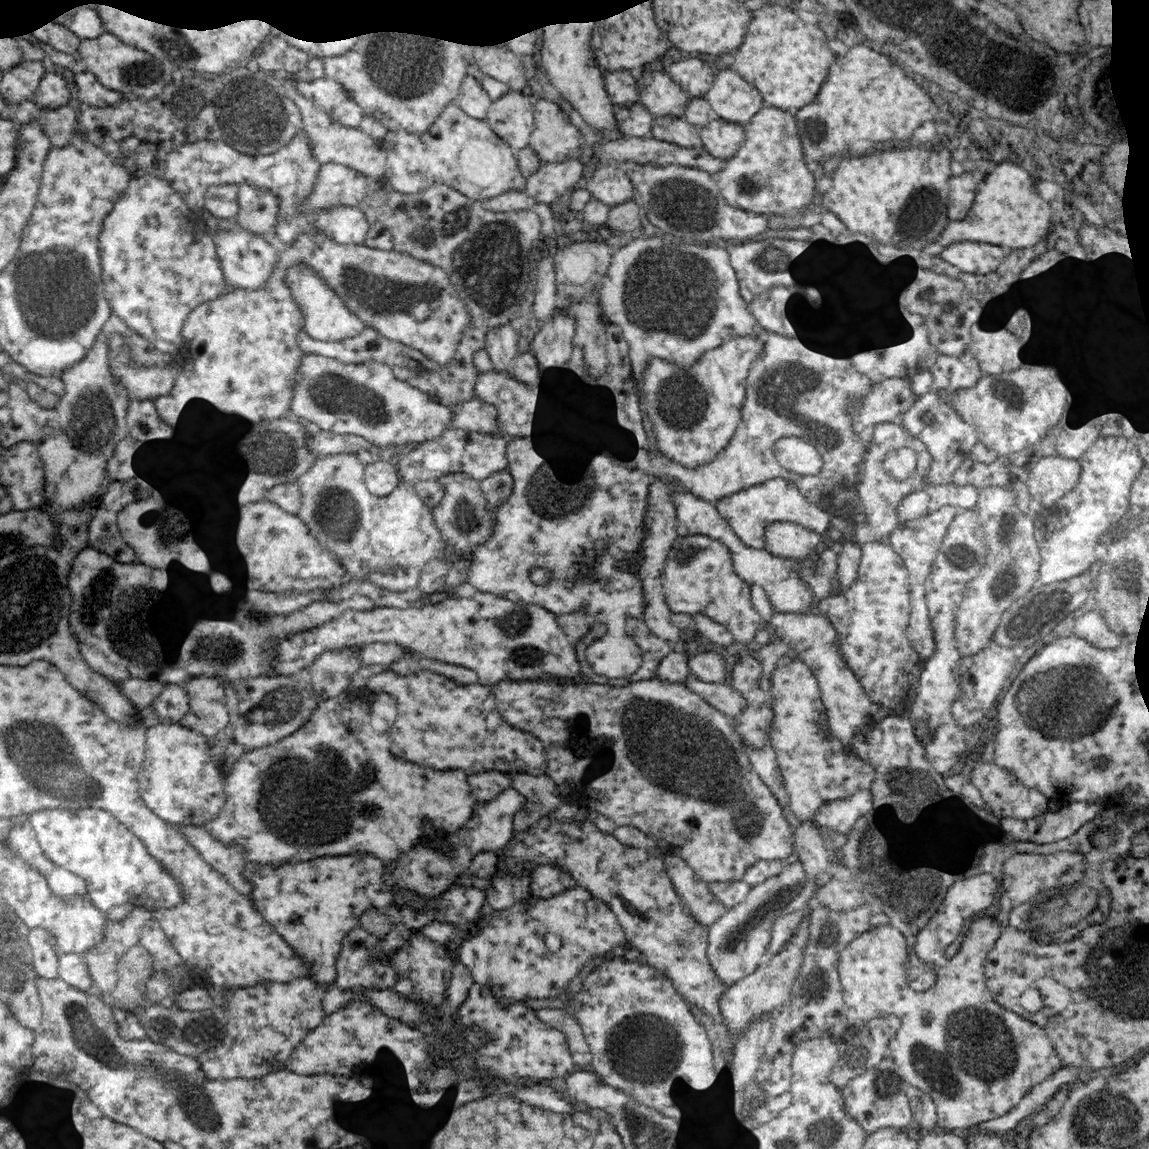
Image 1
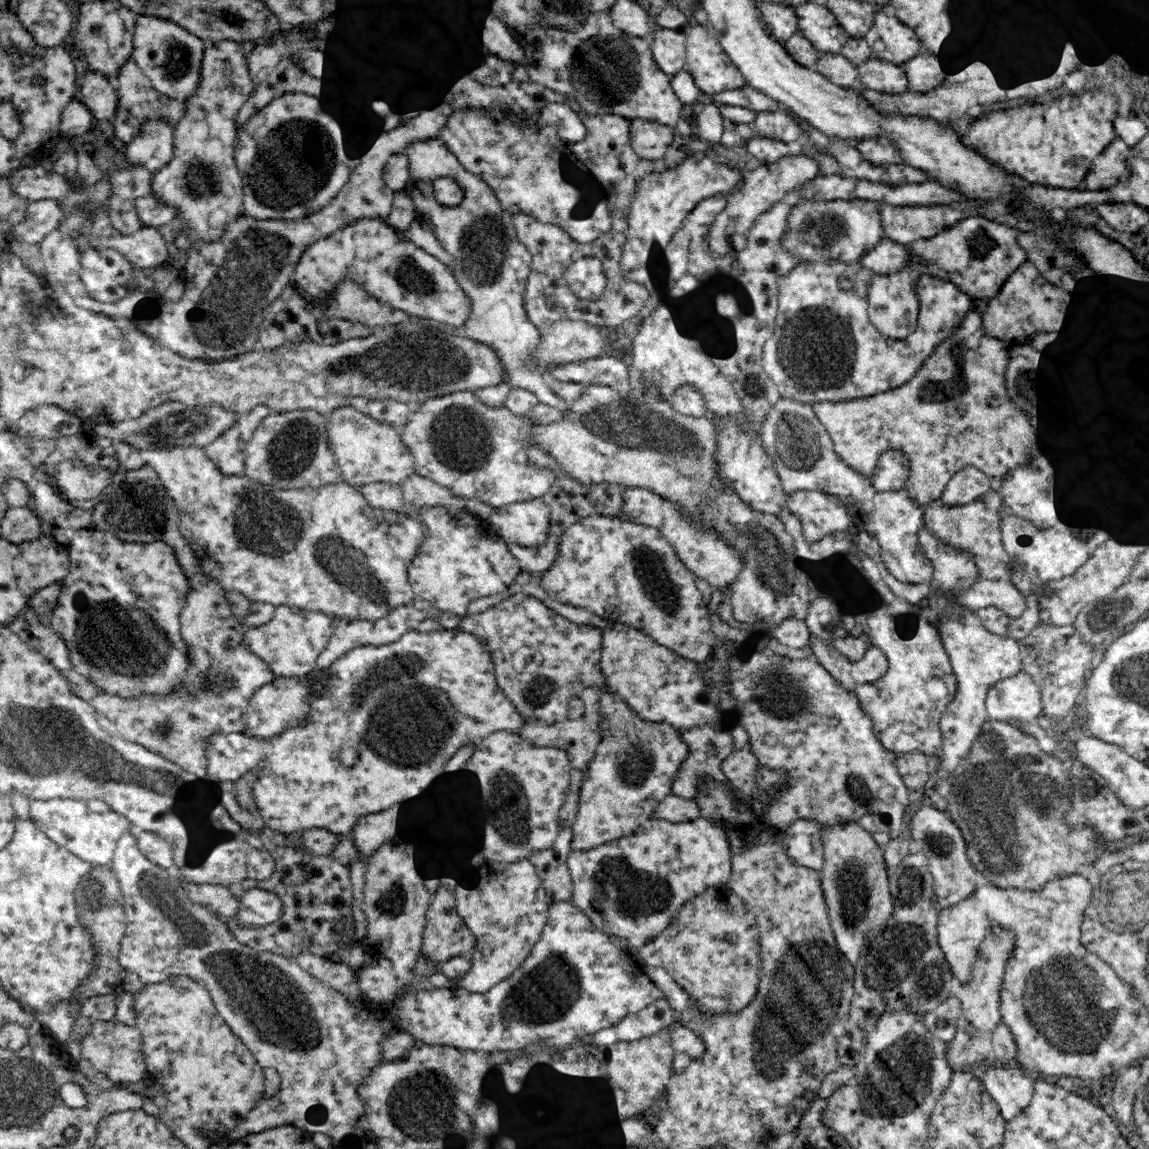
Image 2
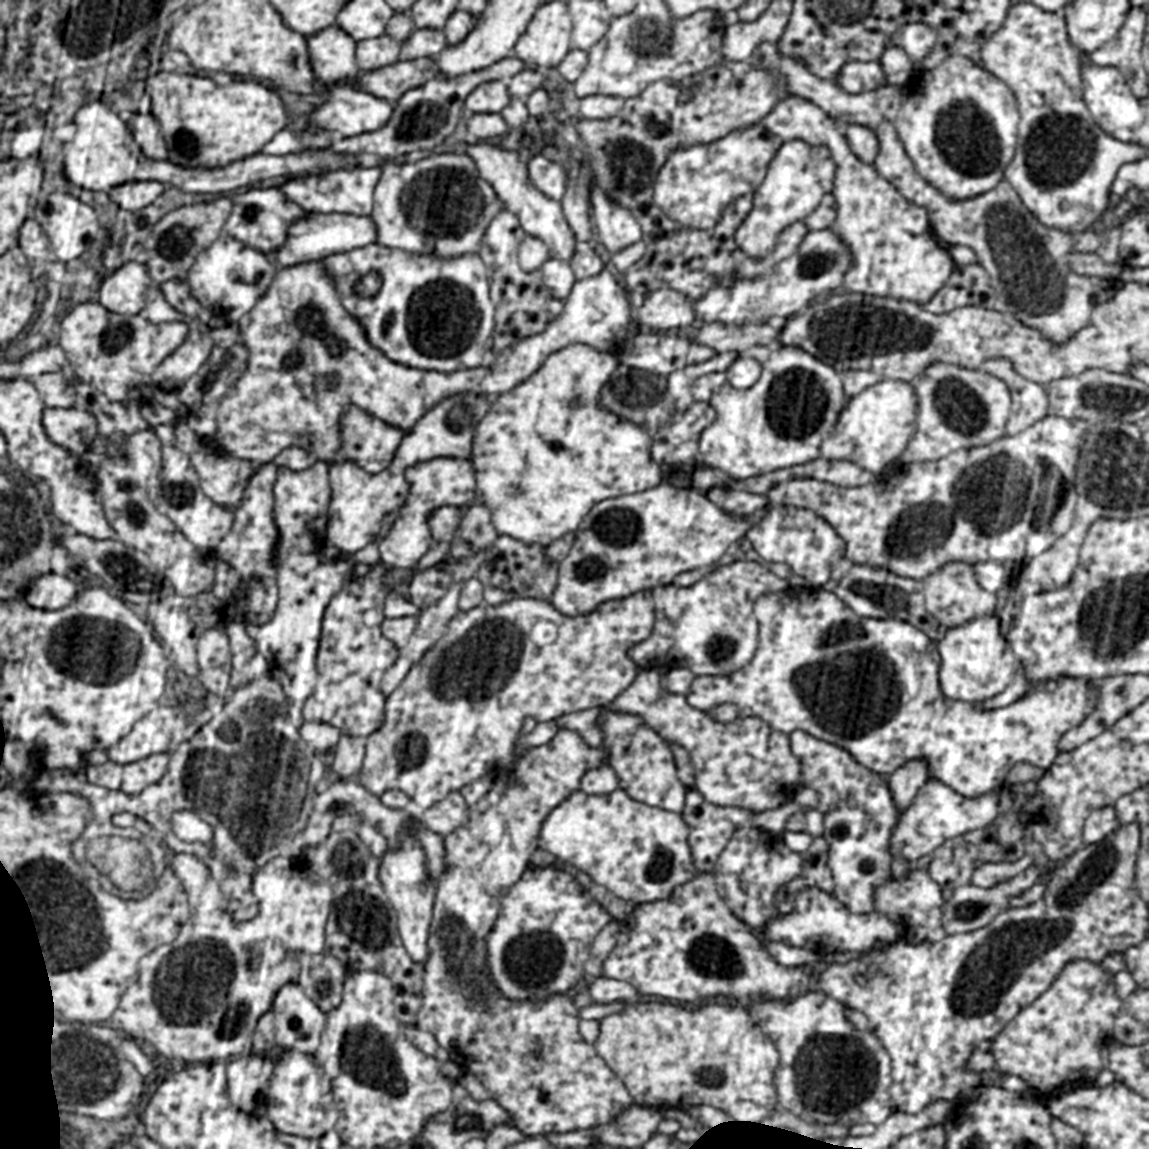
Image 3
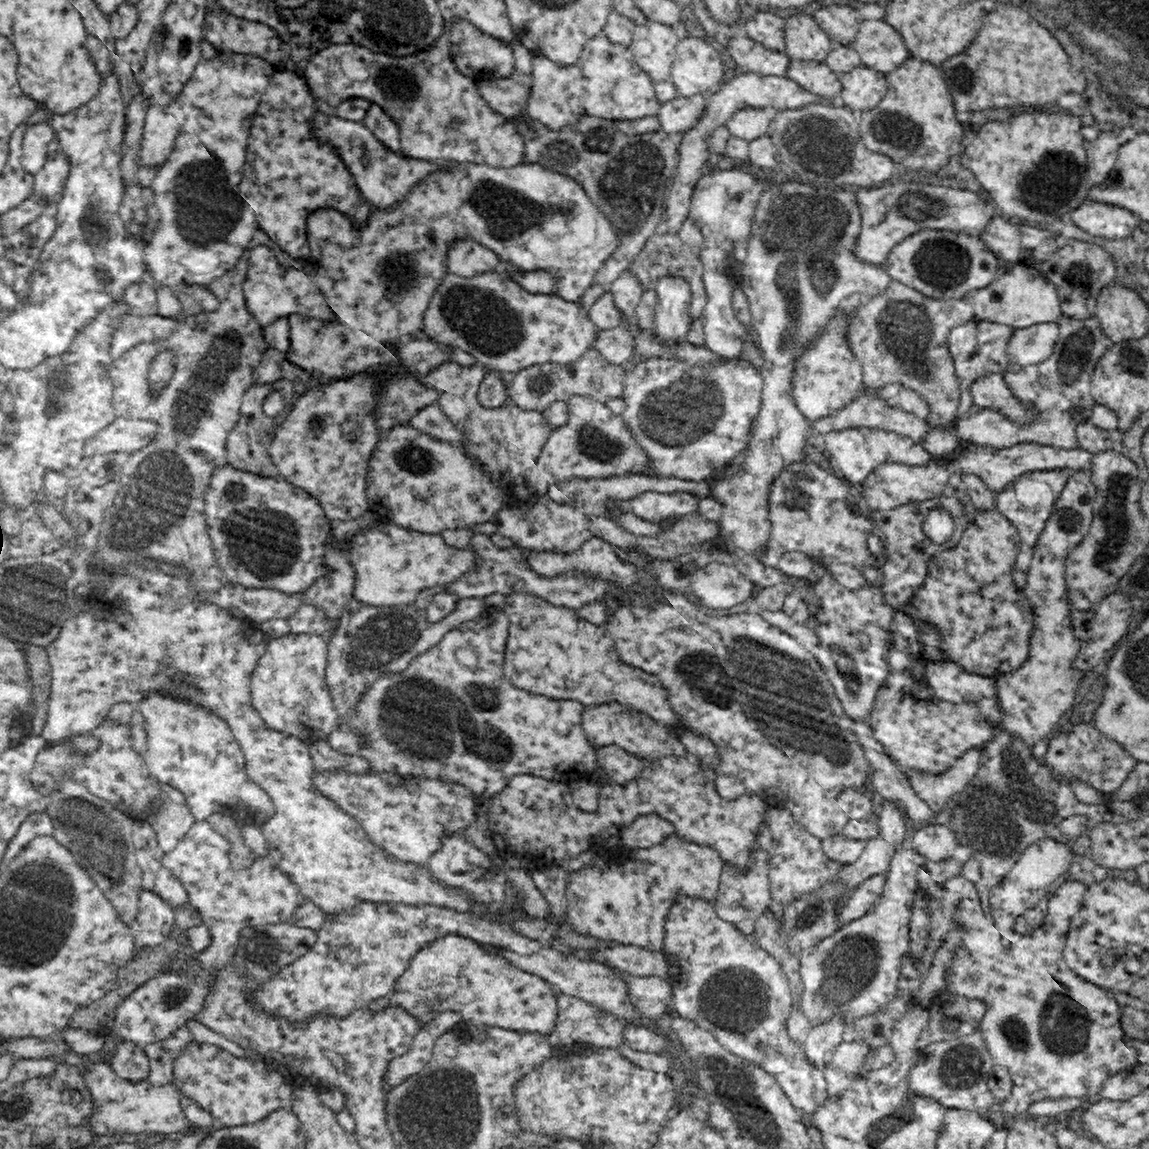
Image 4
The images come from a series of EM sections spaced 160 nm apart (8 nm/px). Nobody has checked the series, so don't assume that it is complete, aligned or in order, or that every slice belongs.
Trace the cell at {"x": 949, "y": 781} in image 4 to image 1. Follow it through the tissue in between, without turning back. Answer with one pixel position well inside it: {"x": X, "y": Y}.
{"x": 837, "y": 817}

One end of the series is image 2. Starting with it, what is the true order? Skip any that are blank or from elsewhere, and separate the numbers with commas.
2, 3, 1, 4

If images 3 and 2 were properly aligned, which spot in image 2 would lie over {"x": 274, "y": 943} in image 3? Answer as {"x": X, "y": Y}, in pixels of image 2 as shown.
{"x": 986, "y": 972}

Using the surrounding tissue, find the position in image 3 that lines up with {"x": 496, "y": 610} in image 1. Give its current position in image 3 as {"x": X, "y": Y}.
{"x": 645, "y": 511}

